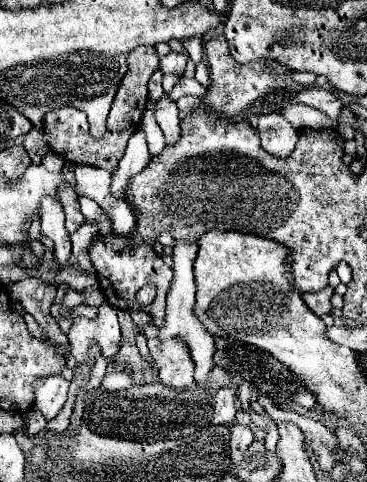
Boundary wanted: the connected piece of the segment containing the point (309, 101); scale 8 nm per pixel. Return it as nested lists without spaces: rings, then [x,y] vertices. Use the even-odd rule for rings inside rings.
[[[313,86],[313,88],[305,88],[301,90],[297,96],[295,96],[295,102],[301,102],[301,104],[307,104],[307,106],[313,106],[321,112],[327,112],[337,118],[341,110],[343,110],[343,102],[327,88],[319,88],[319,86]]]

